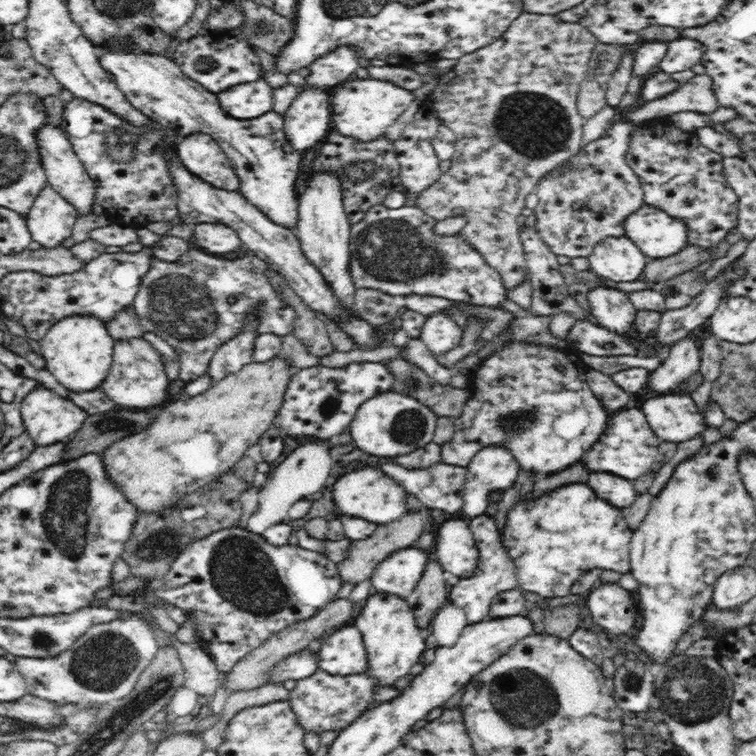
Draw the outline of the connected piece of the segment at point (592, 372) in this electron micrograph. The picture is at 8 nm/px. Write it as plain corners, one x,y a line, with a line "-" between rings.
597,367
590,368
587,372
587,381
593,395
597,397
600,404
612,413
618,408
624,410
626,404
630,402
632,394
624,391
620,386
616,385
610,375
606,375

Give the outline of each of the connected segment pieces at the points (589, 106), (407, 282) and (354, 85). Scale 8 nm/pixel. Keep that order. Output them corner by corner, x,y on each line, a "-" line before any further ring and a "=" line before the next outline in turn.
597,42
589,60
586,80
581,83
581,90
576,100
578,111
585,119
600,112
607,105
606,92
614,70
618,68
620,59
626,54
634,55
640,44
630,46
613,46
=
380,204
372,206
364,220
350,226
350,273
354,287
381,290
391,296
436,296
452,302
502,308
508,294
499,272
488,265
480,251
466,243
459,233
452,236
434,233
436,222
417,206
405,204
396,209
=
352,80
344,81
332,88
332,129
350,136
358,141
369,141
382,137
386,128
394,124
409,104
414,102
414,94
386,80

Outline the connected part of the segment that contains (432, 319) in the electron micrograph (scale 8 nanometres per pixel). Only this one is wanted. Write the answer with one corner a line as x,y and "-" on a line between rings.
436,313
426,317
419,338
435,355
456,348
462,340
462,328
447,314

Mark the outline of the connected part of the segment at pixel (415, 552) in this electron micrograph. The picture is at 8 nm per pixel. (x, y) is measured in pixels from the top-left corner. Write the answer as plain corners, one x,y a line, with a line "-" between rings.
406,547
384,559
370,576
372,590
408,598
429,564
430,550

